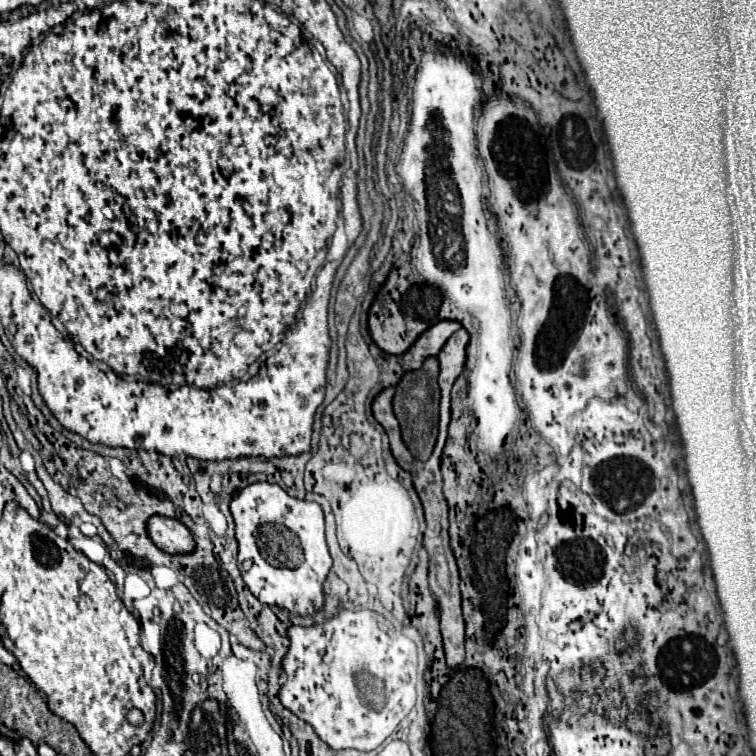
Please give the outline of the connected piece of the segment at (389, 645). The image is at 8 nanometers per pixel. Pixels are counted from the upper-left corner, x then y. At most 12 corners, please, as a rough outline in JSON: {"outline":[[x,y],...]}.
{"outline":[[346,608],[290,626],[278,698],[330,748],[414,708],[416,644]]}

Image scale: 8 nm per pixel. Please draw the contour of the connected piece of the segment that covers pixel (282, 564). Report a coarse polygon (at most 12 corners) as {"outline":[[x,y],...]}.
{"outline":[[232,494],[238,568],[262,604],[322,608],[320,504]]}

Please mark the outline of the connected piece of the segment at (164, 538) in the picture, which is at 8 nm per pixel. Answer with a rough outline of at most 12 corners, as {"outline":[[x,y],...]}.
{"outline":[[150,516],[146,530],[164,552],[192,552],[192,536],[176,518]]}

